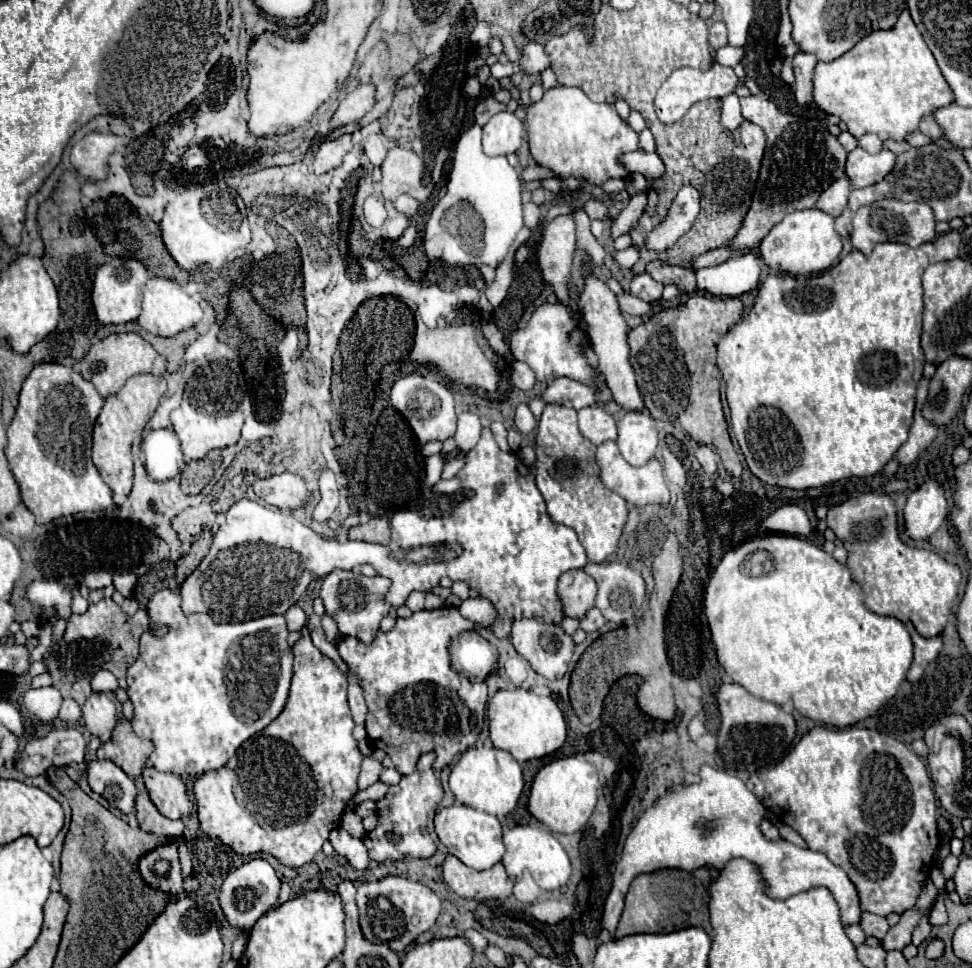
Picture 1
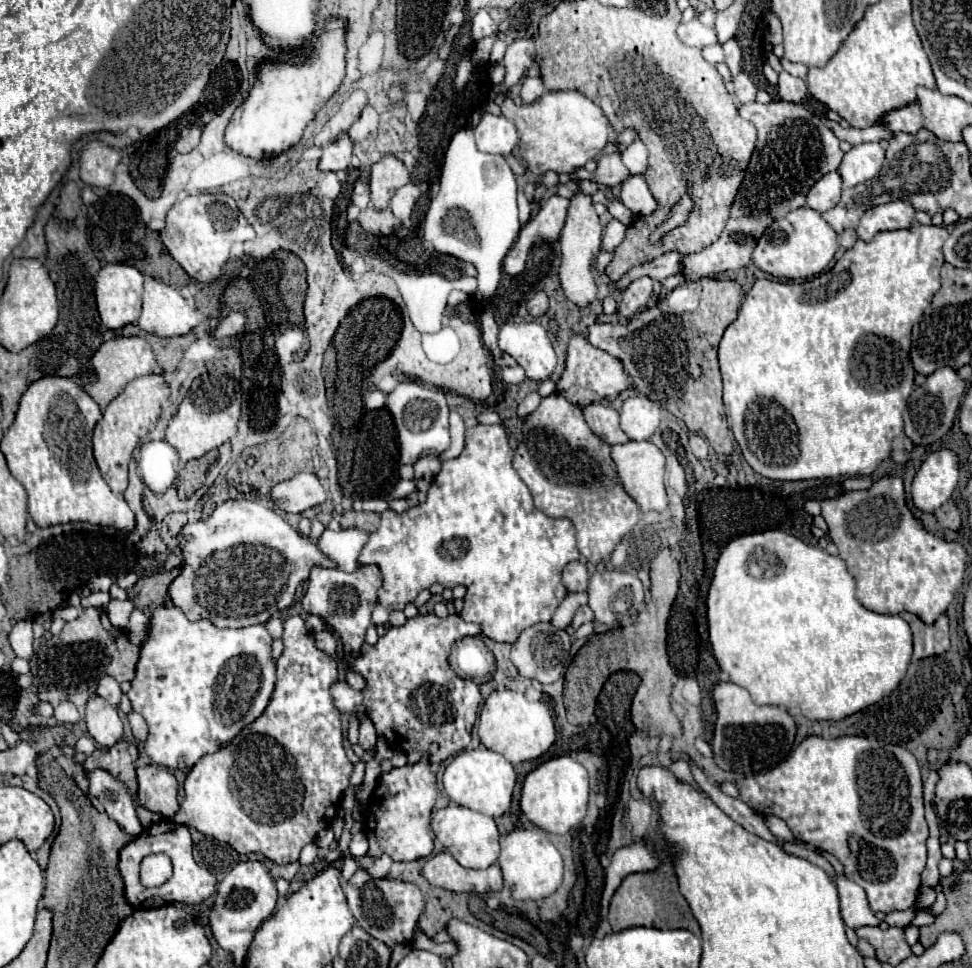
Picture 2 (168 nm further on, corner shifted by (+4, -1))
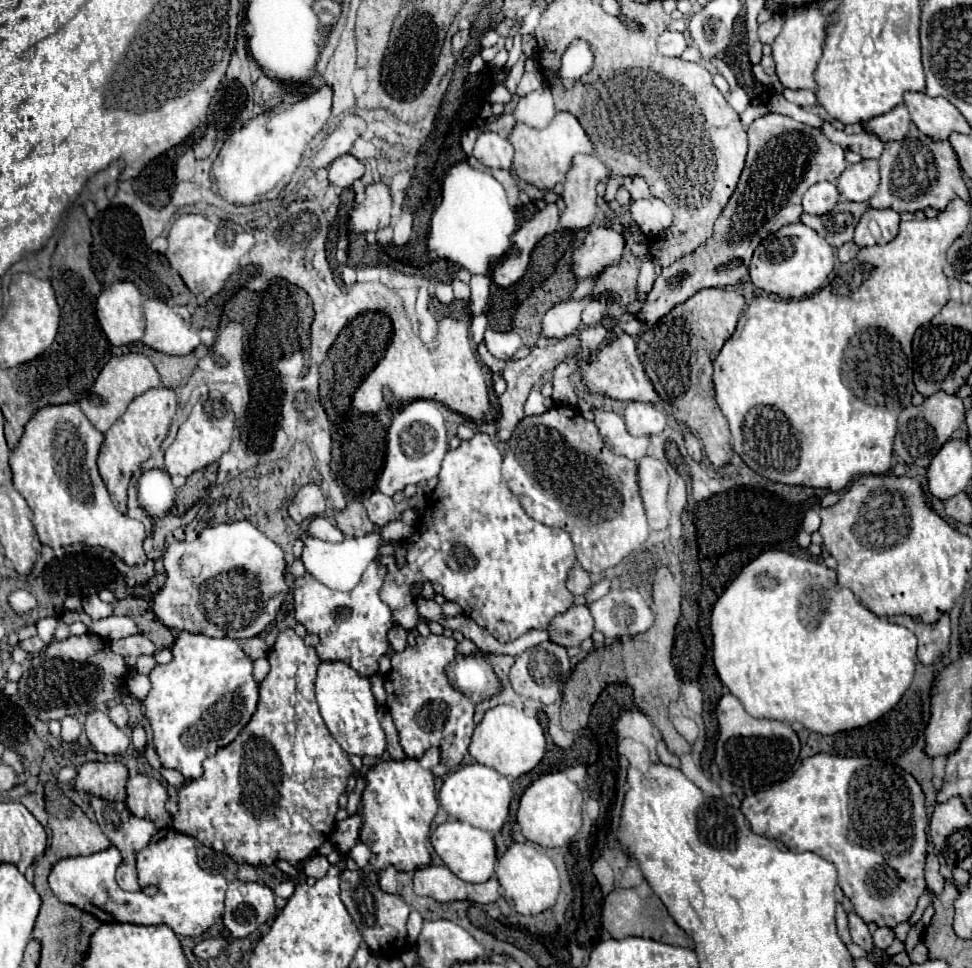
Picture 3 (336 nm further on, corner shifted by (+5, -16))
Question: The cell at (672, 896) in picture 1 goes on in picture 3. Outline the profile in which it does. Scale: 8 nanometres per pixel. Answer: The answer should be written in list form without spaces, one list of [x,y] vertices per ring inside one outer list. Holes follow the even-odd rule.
[[[645,882],[633,888],[615,888],[605,896],[603,928],[617,940],[625,936],[643,936],[643,938],[651,938],[671,946],[693,948],[693,940],[673,922],[663,902],[651,892],[651,888]]]

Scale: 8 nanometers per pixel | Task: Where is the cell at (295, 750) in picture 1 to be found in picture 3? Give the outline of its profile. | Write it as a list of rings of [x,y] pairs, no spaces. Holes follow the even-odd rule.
[[[285,628],[285,630],[279,632],[273,648],[267,654],[267,660],[271,664],[271,670],[265,676],[265,680],[259,684],[259,704],[257,704],[257,710],[251,716],[249,724],[237,734],[237,738],[229,746],[219,748],[213,756],[209,756],[203,762],[203,776],[201,778],[191,780],[189,784],[181,786],[181,790],[179,790],[179,812],[173,816],[173,828],[177,832],[189,834],[189,836],[197,838],[201,844],[205,844],[205,846],[209,846],[209,848],[213,848],[217,852],[229,854],[231,860],[235,860],[237,864],[251,864],[251,866],[269,866],[275,860],[287,860],[291,864],[299,864],[299,862],[309,860],[313,856],[313,852],[331,836],[331,832],[335,828],[335,814],[339,810],[337,800],[345,792],[347,780],[349,780],[349,776],[353,772],[353,766],[349,762],[347,752],[335,742],[335,738],[331,736],[331,732],[327,730],[327,726],[325,726],[325,722],[323,722],[323,718],[319,714],[319,706],[317,706],[317,700],[315,700],[315,674],[317,674],[317,666],[319,666],[321,660],[317,656],[315,648],[313,646],[305,646],[303,638],[297,636],[293,632],[293,628]]]

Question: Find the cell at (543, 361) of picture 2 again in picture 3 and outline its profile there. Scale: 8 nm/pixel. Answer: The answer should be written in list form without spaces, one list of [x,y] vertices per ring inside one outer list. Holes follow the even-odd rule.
[[[491,328],[485,330],[483,342],[487,350],[499,360],[509,360],[521,346],[517,332],[495,332]]]

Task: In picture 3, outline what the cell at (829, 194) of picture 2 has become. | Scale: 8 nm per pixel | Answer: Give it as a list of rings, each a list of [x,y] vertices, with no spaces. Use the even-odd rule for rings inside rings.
[[[819,182],[819,184],[813,184],[805,196],[803,196],[803,210],[809,212],[809,214],[827,214],[833,210],[833,206],[837,204],[839,200],[839,192],[835,188],[835,184],[831,182]]]

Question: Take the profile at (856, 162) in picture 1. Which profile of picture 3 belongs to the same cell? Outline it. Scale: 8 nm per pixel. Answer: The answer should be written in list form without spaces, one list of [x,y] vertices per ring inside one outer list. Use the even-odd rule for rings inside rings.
[[[861,160],[851,164],[837,180],[835,186],[843,200],[867,202],[879,186],[879,166],[877,160]]]

